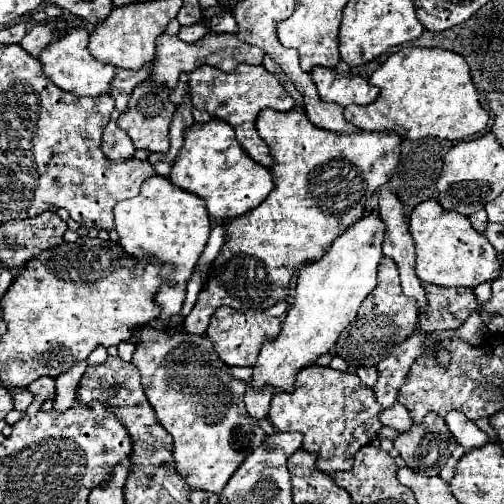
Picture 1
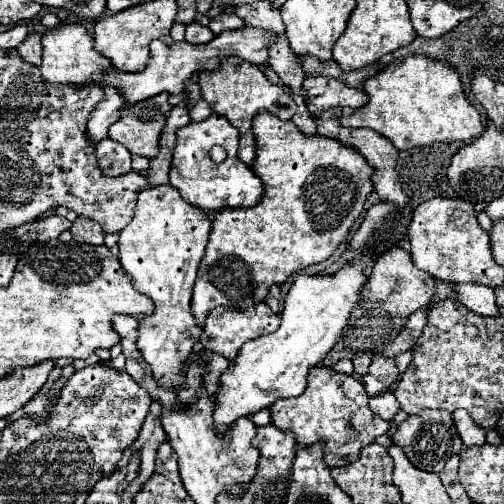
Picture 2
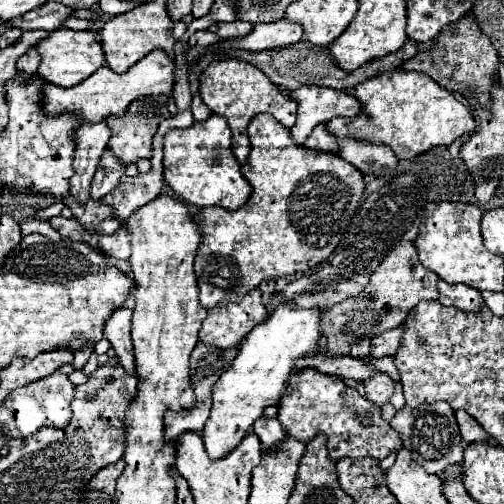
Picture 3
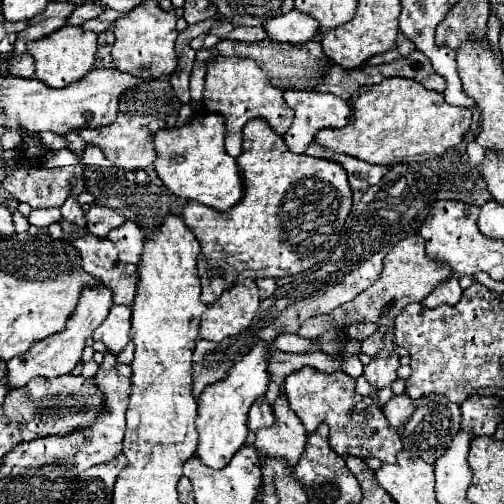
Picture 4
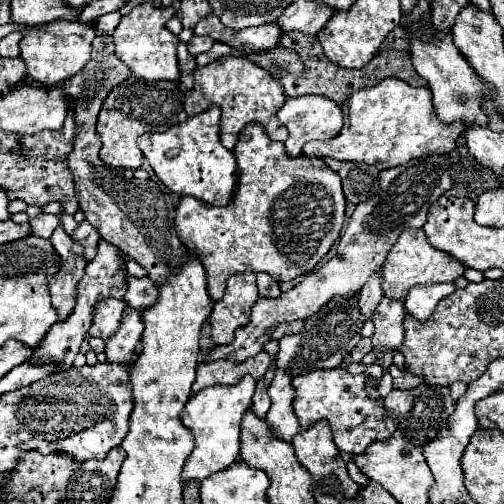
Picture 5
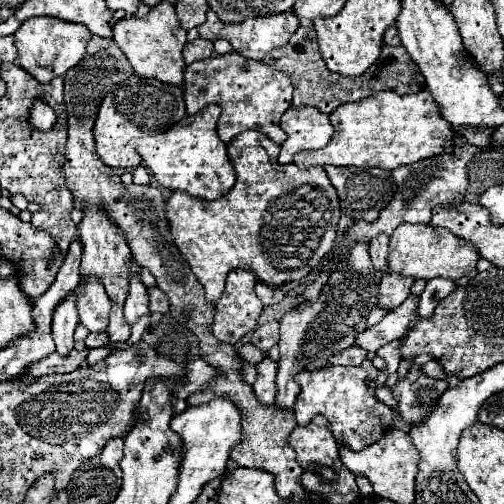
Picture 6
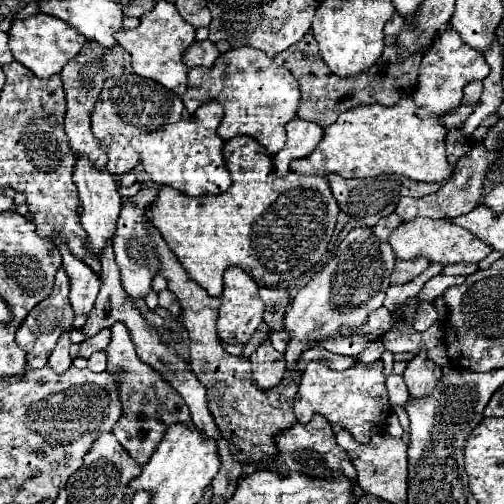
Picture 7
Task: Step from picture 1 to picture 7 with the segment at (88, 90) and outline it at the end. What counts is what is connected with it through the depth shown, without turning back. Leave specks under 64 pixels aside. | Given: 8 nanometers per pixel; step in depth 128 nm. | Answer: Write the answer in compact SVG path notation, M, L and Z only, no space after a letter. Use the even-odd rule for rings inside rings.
M42 12L24 20L14 20L8 30L8 36L10 36L10 50L14 54L14 60L30 68L40 78L58 74L80 52L82 44L86 42L84 36L76 34L76 30L68 28L60 18Z

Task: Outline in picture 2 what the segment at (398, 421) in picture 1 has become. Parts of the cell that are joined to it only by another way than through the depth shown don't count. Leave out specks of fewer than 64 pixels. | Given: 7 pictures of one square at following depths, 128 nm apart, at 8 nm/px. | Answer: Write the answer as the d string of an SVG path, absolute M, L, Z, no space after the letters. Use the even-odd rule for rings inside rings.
M392 390L382 392L382 394L374 396L374 398L370 398L370 400L368 400L368 406L372 408L372 412L376 412L376 414L378 414L380 418L384 418L384 420L392 420L394 414L400 410L400 406L398 406Z

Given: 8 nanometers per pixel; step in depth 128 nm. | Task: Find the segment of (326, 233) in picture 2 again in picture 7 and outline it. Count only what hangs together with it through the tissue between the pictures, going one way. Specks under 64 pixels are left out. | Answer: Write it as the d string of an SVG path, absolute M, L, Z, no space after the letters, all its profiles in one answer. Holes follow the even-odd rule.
M236 136L226 140L222 156L232 176L232 186L224 194L190 198L176 188L162 186L152 206L154 226L158 228L160 236L174 252L174 256L180 260L190 280L194 280L210 296L220 296L222 274L230 266L242 266L246 274L250 274L258 284L264 286L288 282L314 268L318 260L326 254L330 236L336 226L336 216L340 212L330 192L328 180L324 176L300 176L296 172L288 172L282 178L276 176L268 152L264 152L264 148L260 148L260 144L256 144L256 140L248 136Z

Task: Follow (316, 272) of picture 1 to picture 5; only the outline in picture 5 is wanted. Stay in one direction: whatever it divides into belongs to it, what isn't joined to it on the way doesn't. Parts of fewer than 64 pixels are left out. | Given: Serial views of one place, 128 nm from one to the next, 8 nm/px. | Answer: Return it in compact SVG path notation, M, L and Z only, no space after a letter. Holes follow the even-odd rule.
M244 376L244 380L236 386L214 386L198 392L188 400L180 414L180 422L192 432L196 448L186 460L182 482L204 480L206 476L226 470L230 464L238 460L240 452L240 420L244 412L252 406L252 394L256 390L256 380L252 376Z

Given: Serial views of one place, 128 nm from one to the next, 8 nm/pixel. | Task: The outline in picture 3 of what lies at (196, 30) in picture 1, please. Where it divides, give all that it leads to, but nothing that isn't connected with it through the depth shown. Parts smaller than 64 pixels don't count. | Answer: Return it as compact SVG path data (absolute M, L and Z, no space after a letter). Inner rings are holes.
M204 30L204 32L196 32L192 38L190 38L190 46L192 48L208 48L208 46L214 46L214 44L218 44L220 42L220 36L216 36L214 32L208 32L208 30Z

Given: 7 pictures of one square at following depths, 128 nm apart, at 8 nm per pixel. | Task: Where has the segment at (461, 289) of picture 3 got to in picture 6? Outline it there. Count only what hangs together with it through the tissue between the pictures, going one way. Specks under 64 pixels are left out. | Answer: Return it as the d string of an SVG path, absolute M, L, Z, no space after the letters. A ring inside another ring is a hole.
M408 296L396 310L388 312L378 324L360 332L354 340L354 346L364 348L366 352L376 352L384 344L398 340L408 332L410 320L416 318L416 308L418 308L418 300L414 296Z

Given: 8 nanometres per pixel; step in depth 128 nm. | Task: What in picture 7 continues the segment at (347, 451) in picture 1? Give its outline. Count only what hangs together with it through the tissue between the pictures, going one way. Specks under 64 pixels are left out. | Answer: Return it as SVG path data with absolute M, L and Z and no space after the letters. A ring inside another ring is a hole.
M376 360L370 366L352 366L344 372L330 370L322 362L308 362L302 382L294 398L294 412L300 424L312 420L314 414L322 414L332 426L342 426L354 434L360 444L368 444L374 434L384 432L386 420L390 416L386 376L382 372L382 362Z

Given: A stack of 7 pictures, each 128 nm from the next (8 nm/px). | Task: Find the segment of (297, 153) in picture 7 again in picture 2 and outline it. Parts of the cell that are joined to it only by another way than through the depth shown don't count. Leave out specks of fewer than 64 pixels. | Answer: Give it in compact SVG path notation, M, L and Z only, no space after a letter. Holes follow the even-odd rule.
M312 76L302 82L302 88L306 92L306 108L312 118L320 116L328 108L362 108L366 104L366 96L358 88L348 88L346 84L334 80L334 78L324 78L324 76Z

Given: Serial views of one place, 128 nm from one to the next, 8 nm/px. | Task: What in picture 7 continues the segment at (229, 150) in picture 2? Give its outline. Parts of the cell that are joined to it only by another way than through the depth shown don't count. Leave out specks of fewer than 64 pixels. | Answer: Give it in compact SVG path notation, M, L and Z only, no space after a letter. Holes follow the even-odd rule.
M218 102L202 104L190 118L182 118L174 124L166 124L162 130L146 136L132 138L132 146L138 150L144 170L160 186L172 186L188 196L222 194L230 186L230 172L224 168L222 144L216 128L224 112Z

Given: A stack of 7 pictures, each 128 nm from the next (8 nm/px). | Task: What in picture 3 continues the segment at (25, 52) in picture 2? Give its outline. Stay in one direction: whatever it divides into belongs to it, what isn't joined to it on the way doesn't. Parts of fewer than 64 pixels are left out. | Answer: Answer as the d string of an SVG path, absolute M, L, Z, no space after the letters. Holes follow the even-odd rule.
M30 48L30 52L26 52L24 56L20 56L20 58L18 58L16 68L18 68L18 72L34 74L34 72L38 70L38 64L40 64L40 56L38 56L36 48Z

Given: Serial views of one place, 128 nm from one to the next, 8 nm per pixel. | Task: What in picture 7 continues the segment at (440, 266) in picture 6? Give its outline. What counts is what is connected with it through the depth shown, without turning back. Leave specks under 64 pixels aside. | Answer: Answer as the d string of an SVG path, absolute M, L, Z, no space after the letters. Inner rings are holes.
M416 218L410 222L402 222L398 228L392 230L388 242L392 244L392 250L402 260L412 260L416 256L424 256L430 262L442 262L442 264L458 264L458 262L480 262L492 252L492 246L484 244L480 238L476 238L466 228L456 226L450 220L428 220L428 218Z

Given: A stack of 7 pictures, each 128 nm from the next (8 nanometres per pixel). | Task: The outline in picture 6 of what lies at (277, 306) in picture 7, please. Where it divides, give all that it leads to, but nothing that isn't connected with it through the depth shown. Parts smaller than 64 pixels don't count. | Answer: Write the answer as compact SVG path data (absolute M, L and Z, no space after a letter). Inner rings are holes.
M258 282L256 284L256 294L258 298L264 302L264 306L272 306L272 304L278 304L284 300L284 292L280 288L274 288L274 286L268 286L264 282Z

